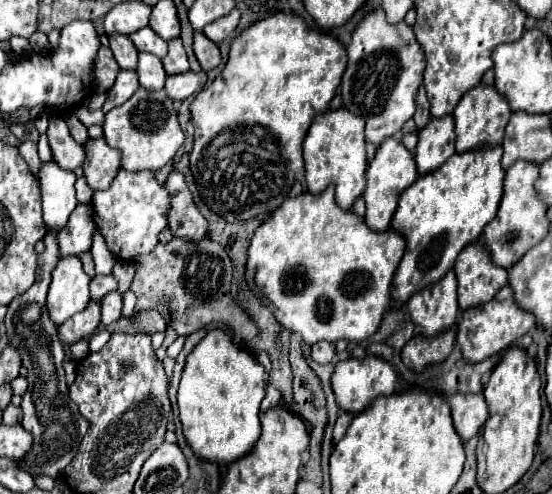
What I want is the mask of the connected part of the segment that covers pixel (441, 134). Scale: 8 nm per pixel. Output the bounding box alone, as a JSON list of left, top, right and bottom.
[414,114,456,174]

